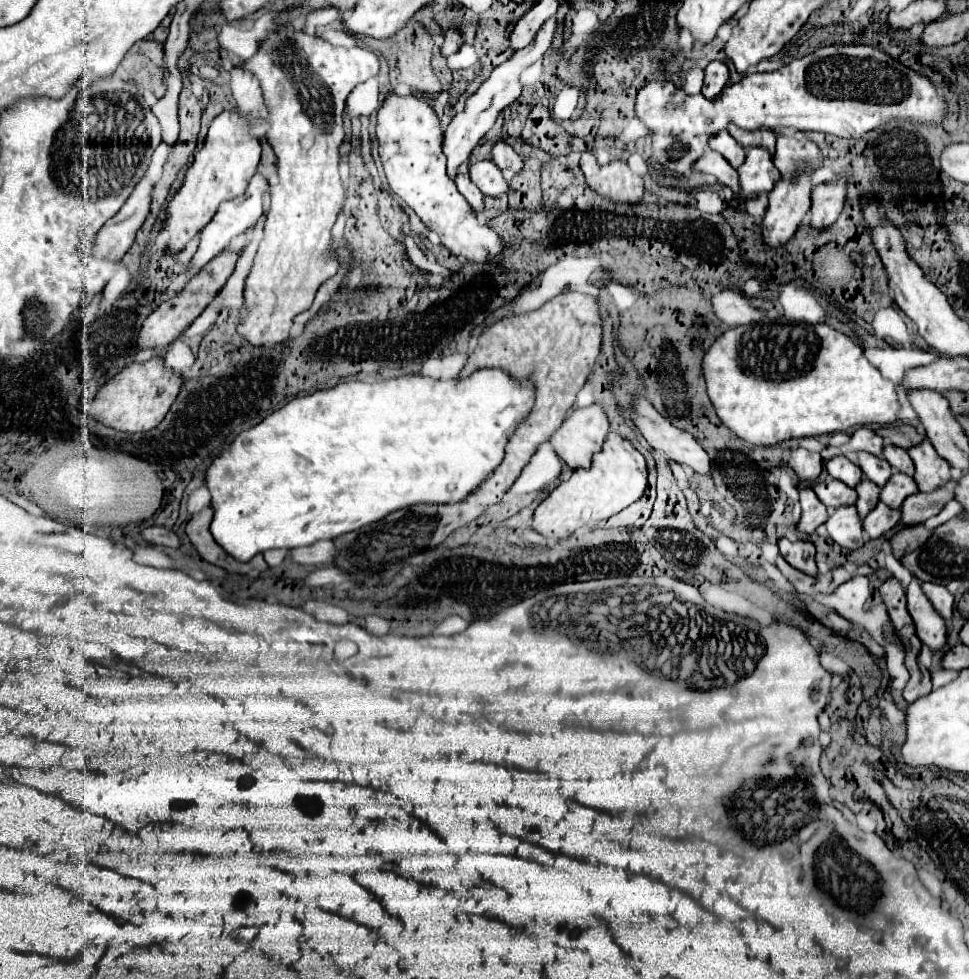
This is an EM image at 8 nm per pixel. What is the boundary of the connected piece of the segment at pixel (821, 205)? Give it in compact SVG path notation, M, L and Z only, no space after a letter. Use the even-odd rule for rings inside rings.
M839 179L835 183L821 183L811 193L811 219L813 229L823 229L835 223L845 203L847 181Z

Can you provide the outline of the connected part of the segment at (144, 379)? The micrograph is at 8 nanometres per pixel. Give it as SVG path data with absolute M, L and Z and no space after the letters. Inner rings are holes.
M159 357L149 359L145 363L133 363L99 387L95 399L83 403L83 413L85 417L91 415L91 419L117 431L149 431L159 421L163 421L181 389L181 383L181 377L177 377L173 371L163 369L163 361Z

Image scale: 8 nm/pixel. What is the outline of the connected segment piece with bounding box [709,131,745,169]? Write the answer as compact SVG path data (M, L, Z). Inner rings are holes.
M719 131L717 135L713 135L709 139L709 147L717 153L721 153L729 163L731 167L741 167L743 165L743 159L745 159L745 149L727 133L727 131Z

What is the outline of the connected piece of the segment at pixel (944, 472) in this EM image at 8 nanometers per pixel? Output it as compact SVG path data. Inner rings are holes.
M927 439L911 447L909 455L915 463L915 481L919 483L919 491L935 491L935 487L943 487L951 481L951 465L939 457Z

